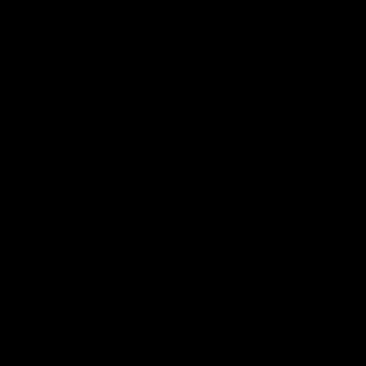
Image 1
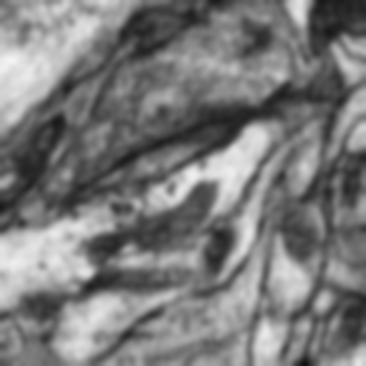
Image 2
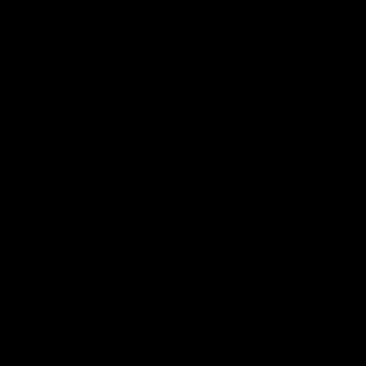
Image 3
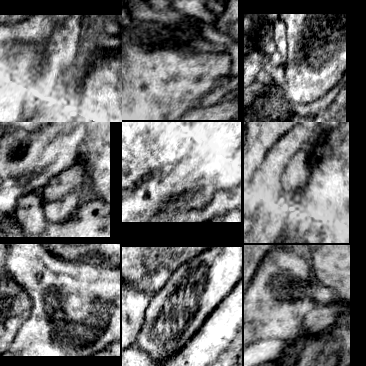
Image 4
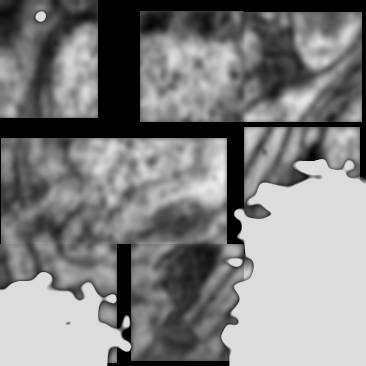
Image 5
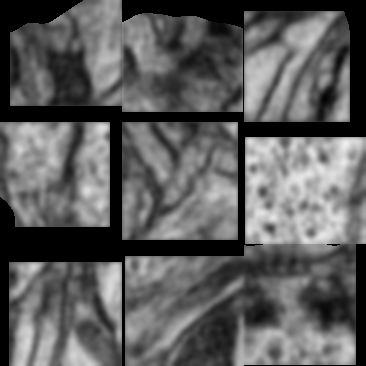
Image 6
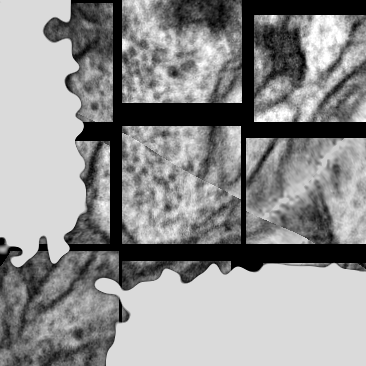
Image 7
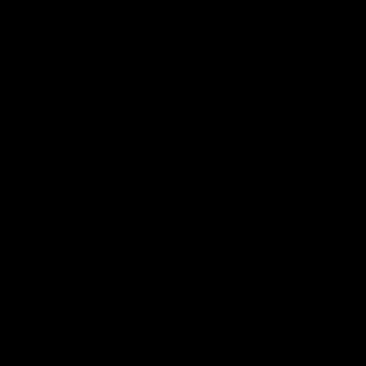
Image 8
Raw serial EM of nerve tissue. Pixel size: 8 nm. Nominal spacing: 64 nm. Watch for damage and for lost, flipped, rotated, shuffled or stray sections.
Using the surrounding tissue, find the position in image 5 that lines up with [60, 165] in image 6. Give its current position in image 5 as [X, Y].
[28, 105]

